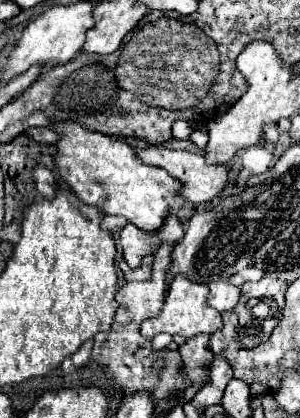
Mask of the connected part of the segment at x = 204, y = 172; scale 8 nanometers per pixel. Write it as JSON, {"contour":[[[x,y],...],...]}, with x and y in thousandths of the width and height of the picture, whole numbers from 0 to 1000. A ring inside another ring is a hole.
{"contour":[[[493,347],[480,356],[453,352],[460,376],[493,390],[493,395],[520,395],[553,404],[573,423],[587,423],[607,438],[607,471],[647,490],[667,486],[700,486],[713,481],[727,467],[740,467],[753,438],[760,438],[760,404],[753,395],[713,395],[693,390],[673,371],[660,366],[633,366],[633,361],[580,361],[580,356],[553,356],[540,347]]]}

